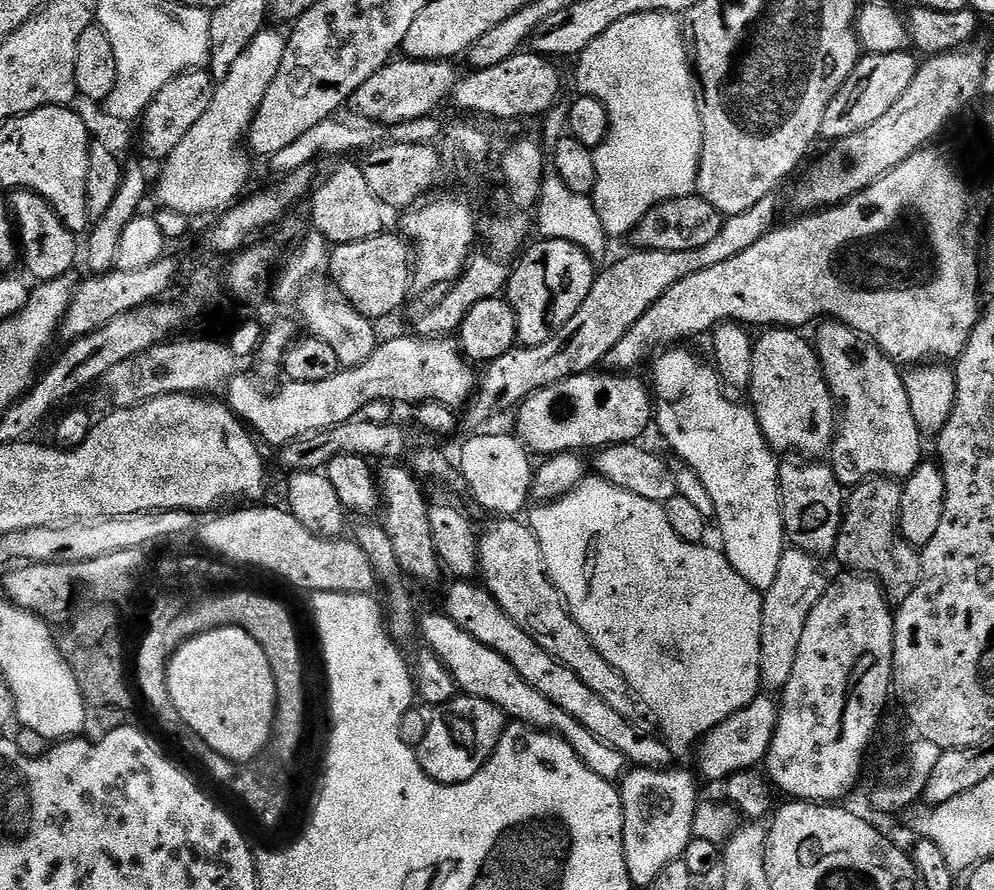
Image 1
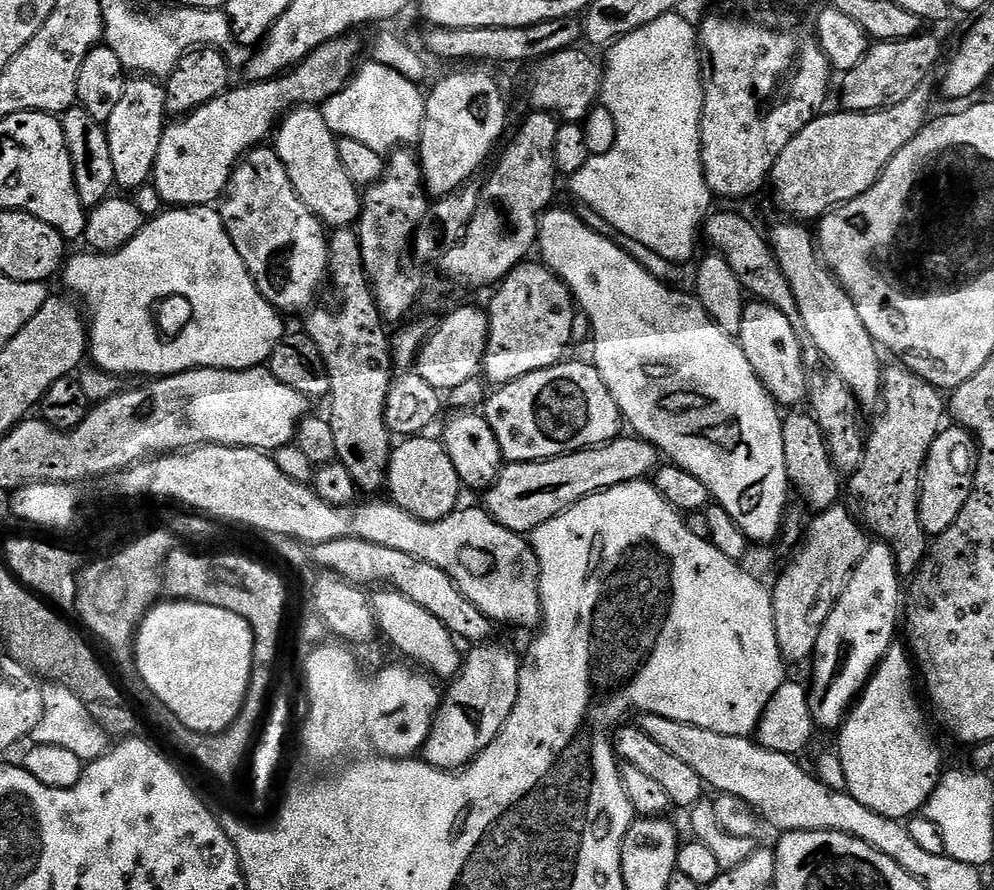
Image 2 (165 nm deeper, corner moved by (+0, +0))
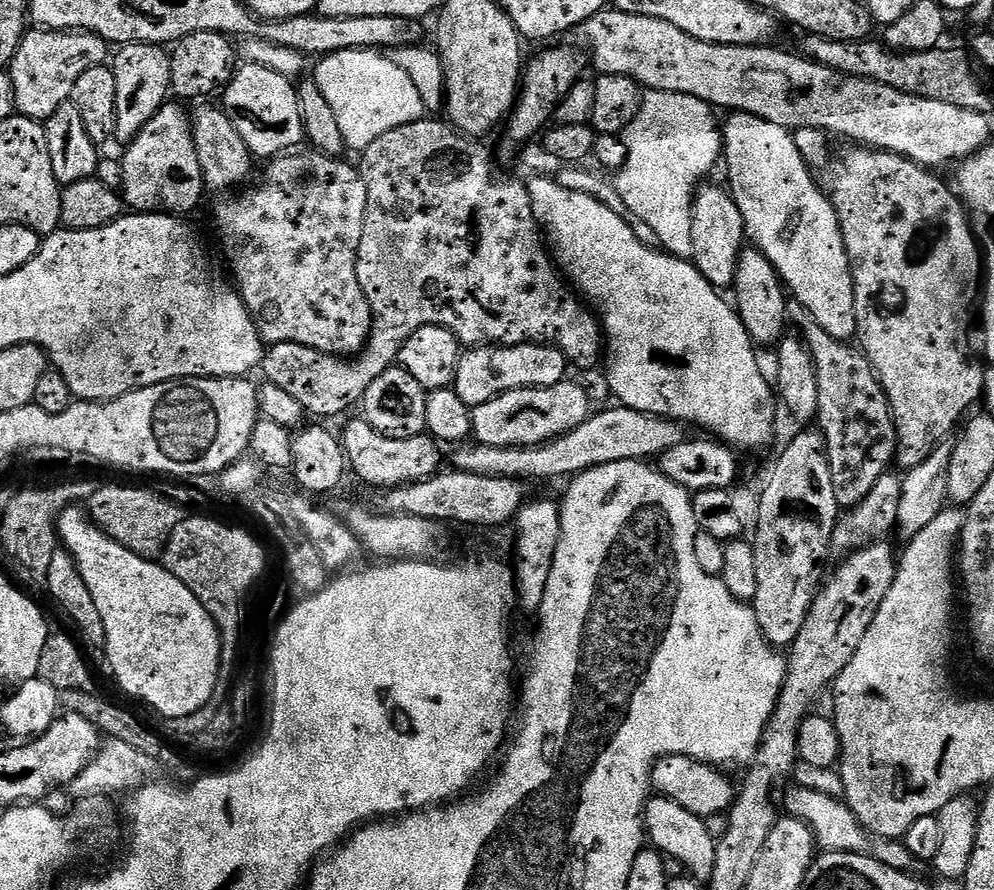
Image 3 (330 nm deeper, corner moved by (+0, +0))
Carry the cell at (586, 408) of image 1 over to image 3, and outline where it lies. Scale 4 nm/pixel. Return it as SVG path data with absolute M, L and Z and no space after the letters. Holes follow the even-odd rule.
M565 378L545 388L510 390L490 398L490 402L475 405L471 409L475 443L499 448L533 448L582 426L590 415L588 392L580 384L571 384L570 380Z

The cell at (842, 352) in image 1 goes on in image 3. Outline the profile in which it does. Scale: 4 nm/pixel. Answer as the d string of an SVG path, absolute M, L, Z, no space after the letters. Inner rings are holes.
M732 114L727 118L728 125L725 123L722 128L722 164L728 167L726 188L738 206L738 214L742 214L745 237L751 247L766 254L791 299L796 299L812 315L811 323L817 324L835 340L851 341L856 334L854 282L838 214L812 179L812 171L798 150L795 135L789 129L774 126L774 122L766 122L757 116Z

